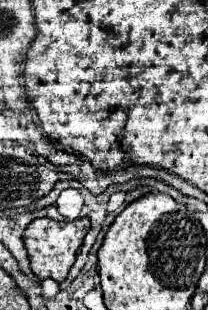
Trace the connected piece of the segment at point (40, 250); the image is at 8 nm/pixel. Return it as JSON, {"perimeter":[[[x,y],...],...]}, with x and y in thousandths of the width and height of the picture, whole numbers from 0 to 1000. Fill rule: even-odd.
{"perimeter":[[[375,700],[365,713],[269,713],[269,706],[163,706],[154,726],[125,732],[115,745],[115,790],[144,829],[144,868],[183,900],[250,894],[260,906],[308,906],[337,861],[365,842],[365,816],[404,777],[404,758],[433,739],[433,706],[423,700]]]}

